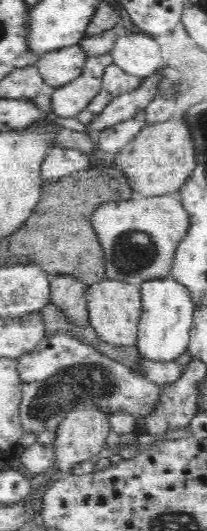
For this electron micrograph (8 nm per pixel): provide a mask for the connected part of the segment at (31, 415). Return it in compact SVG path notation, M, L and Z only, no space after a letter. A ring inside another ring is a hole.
M63 330L58 331L55 335L46 336L32 351L21 354L17 358L17 362L22 382L19 420L26 433L34 433L36 436L42 435L44 431L56 432L62 420L66 419L66 415L82 405L96 406L103 412L126 411L132 414L136 420L144 419L153 412L154 406L158 406L157 403L163 390L163 386L146 381L132 368L96 351L94 347L82 343Z

